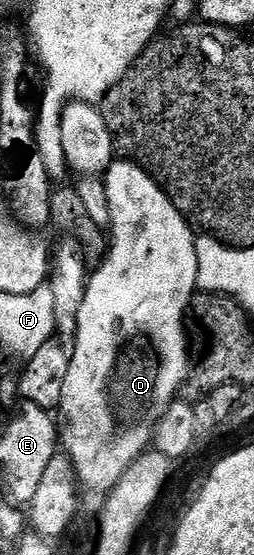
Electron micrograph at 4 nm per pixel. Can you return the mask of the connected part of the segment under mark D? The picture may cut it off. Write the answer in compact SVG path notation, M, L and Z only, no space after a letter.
M123 158L117 159L108 165L106 175L103 177L106 188L106 196L109 198L110 210L110 247L107 249L106 258L99 261L100 268L94 271L88 278L88 289L84 291L82 298L82 310L78 310L78 318L76 319L76 330L73 343L70 348L72 361L68 367L66 374L66 386L62 390L62 398L58 405L58 436L62 441L62 448L73 464L73 470L76 472L76 478L79 487L88 496L97 496L103 498L112 491L113 486L119 482L125 470L136 461L137 458L143 456L150 444L150 428L144 423L148 420L148 415L161 406L167 406L177 399L178 393L183 389L190 371L190 363L188 364L188 336L184 333L184 312L189 311L193 293L197 291L198 285L198 264L196 254L196 240L194 239L193 229L180 211L172 205L172 199L168 197L160 185L143 172L137 164L133 164Z

